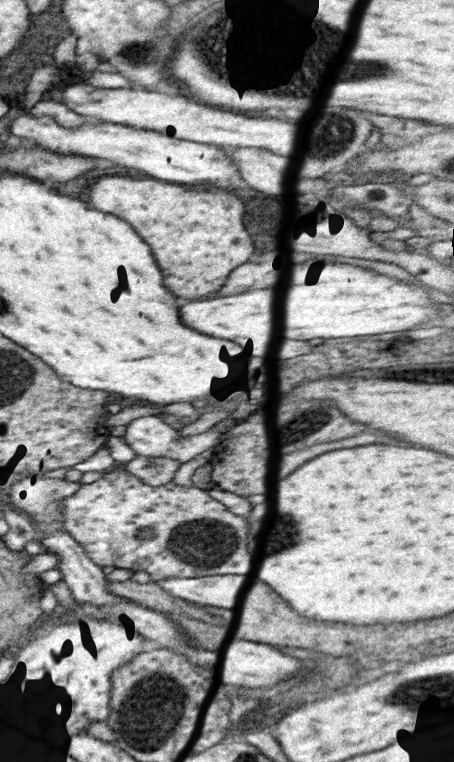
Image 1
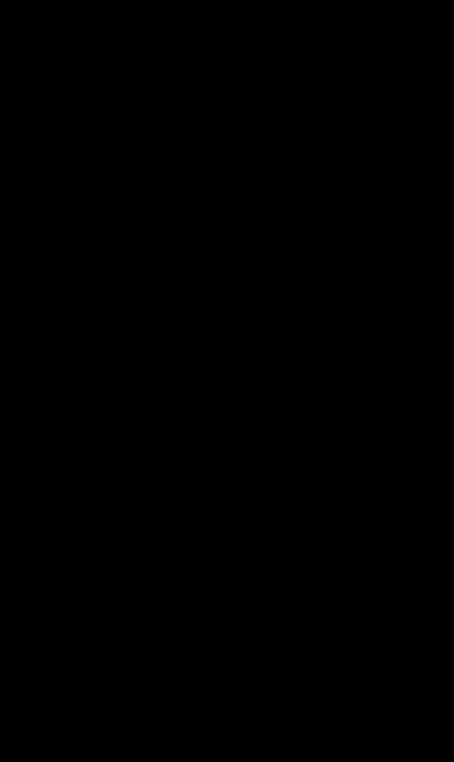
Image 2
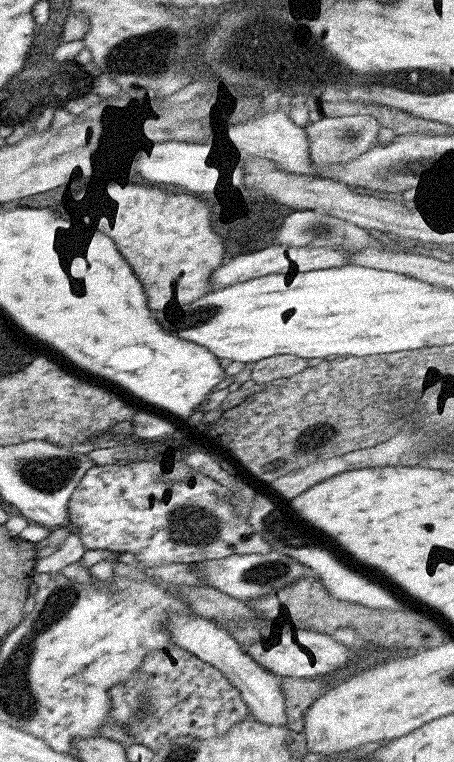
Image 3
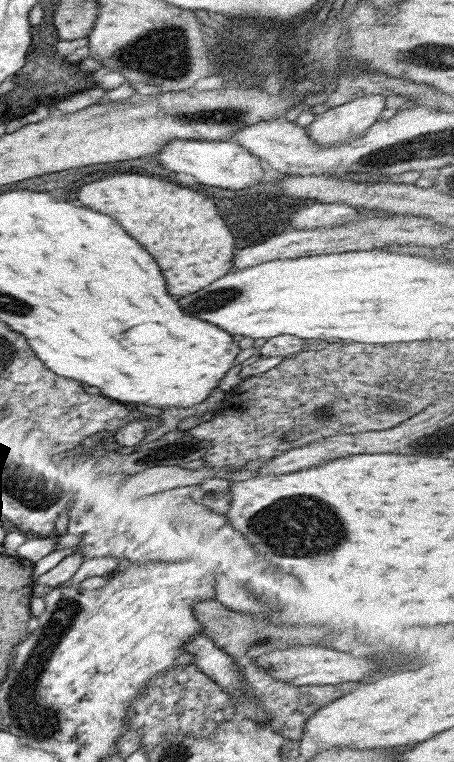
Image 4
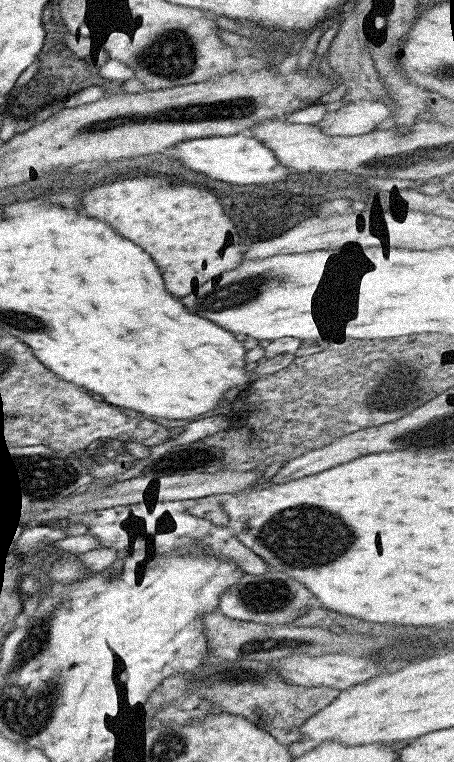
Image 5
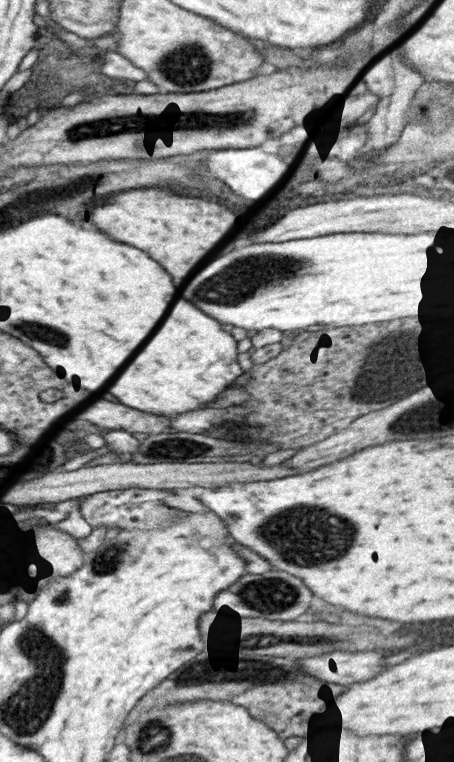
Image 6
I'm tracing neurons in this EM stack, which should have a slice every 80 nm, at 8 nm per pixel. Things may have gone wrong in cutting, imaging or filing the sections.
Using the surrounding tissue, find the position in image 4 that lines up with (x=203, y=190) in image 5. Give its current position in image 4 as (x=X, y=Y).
(x=204, y=193)

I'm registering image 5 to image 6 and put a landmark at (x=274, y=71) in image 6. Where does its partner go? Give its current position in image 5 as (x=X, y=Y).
(x=269, y=58)

